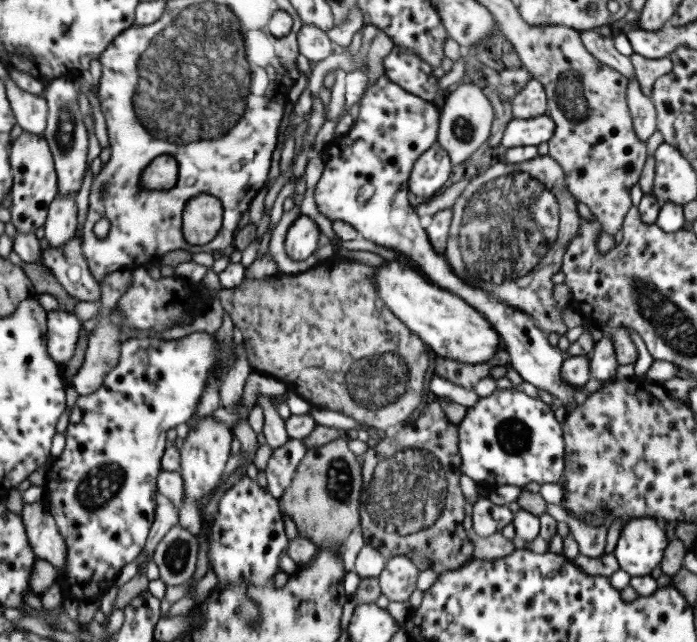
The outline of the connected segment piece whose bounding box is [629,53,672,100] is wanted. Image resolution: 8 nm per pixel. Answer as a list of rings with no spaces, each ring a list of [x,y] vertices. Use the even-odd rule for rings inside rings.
[[[632,53],[629,56],[642,94],[646,94],[652,100],[652,88],[658,78],[665,76],[672,68],[671,60],[668,57],[651,59],[645,56]]]

